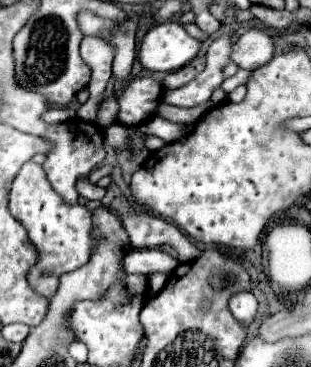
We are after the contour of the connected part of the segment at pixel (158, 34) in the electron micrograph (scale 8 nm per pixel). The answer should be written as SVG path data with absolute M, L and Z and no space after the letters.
M165 21L153 25L139 47L139 59L145 69L151 71L177 71L197 57L201 41L191 37L177 21Z

